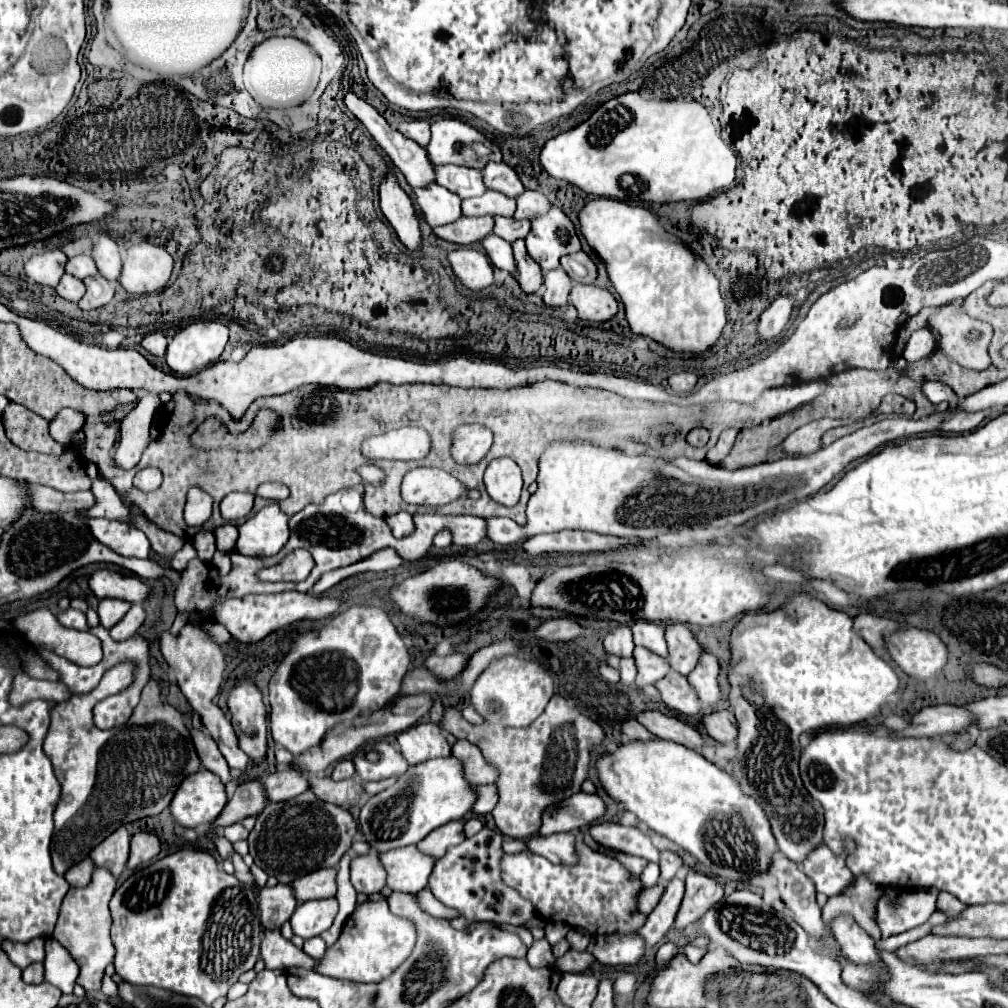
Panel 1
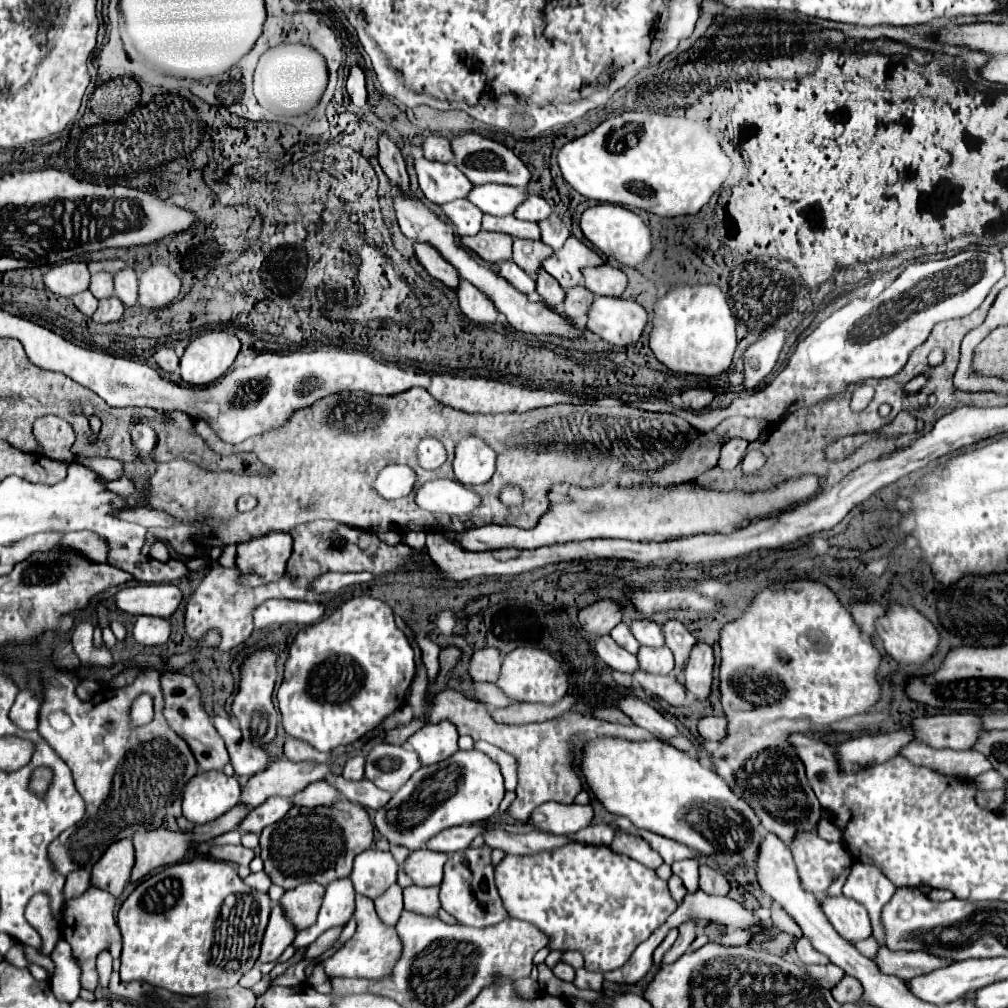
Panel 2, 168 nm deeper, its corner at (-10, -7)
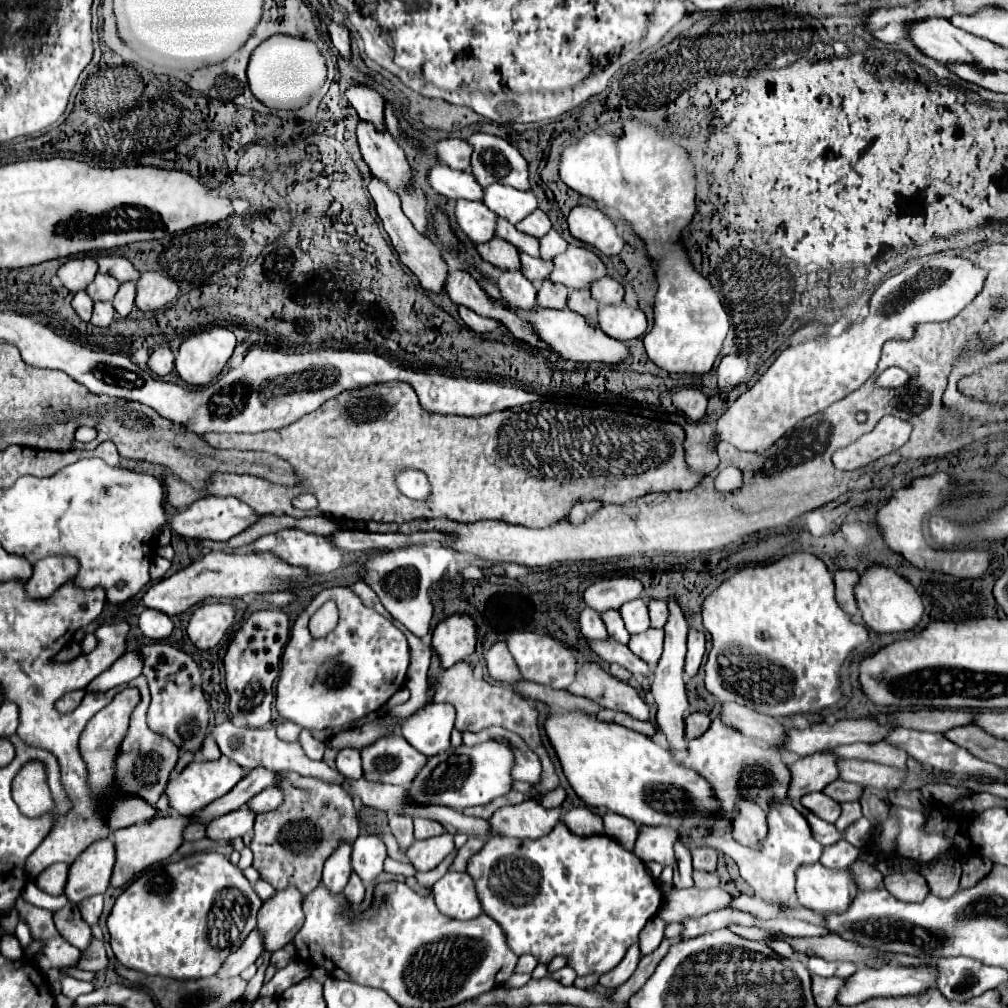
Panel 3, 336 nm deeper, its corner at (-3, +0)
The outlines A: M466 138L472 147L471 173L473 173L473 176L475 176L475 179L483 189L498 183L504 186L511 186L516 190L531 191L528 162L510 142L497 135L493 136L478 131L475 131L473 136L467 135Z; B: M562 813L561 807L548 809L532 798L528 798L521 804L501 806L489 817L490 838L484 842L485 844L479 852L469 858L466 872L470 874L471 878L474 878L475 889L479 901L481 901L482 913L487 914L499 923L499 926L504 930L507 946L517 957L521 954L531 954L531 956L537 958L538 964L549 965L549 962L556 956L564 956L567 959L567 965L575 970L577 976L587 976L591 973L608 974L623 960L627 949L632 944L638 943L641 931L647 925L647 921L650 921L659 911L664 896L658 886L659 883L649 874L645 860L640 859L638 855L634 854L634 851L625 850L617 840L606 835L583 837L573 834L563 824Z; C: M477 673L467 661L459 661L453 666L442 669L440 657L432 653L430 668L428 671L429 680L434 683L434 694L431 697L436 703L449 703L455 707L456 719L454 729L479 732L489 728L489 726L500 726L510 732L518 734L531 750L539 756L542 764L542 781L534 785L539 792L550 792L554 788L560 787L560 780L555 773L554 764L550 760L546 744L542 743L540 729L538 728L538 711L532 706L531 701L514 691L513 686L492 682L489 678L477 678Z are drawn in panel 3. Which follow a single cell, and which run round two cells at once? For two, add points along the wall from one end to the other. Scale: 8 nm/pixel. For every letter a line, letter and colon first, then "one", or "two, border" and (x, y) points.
A: one
B: two, border (560, 819), (548, 833), (541, 837), (490, 837)
C: one

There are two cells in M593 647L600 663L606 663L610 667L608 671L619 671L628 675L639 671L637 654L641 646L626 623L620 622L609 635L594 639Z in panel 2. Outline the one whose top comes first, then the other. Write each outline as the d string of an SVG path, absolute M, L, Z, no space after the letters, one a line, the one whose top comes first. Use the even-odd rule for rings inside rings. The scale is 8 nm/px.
M620 622L612 631L610 632L610 637L614 639L616 644L629 651L632 655L637 655L640 649L640 643L635 639L634 635L630 630L630 626L624 622Z
M601 635L601 637L594 639L593 647L600 663L610 667L608 671L619 671L621 673L628 673L633 675L634 672L639 671L639 664L637 655L632 655L623 647L616 644L610 635Z

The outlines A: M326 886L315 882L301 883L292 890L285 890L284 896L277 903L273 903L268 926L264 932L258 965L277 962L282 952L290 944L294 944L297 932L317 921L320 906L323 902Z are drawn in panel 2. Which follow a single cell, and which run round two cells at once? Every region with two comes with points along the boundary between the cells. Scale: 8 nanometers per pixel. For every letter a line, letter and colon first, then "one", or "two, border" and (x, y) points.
A: two, border (278, 902), (285, 912), (285, 916), (298, 930)

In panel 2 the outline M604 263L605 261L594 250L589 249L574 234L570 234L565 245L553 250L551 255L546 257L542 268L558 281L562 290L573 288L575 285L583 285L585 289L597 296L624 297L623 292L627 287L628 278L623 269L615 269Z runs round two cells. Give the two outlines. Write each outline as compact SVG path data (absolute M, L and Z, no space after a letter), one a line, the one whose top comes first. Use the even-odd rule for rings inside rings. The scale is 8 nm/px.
M570 234L565 245L553 250L551 255L546 257L542 268L558 281L562 290L565 290L575 285L583 285L583 268L597 267L604 263L605 261L594 250L589 249L574 234Z
M608 264L585 267L581 270L583 286L597 296L624 297L628 278L623 269L615 269Z

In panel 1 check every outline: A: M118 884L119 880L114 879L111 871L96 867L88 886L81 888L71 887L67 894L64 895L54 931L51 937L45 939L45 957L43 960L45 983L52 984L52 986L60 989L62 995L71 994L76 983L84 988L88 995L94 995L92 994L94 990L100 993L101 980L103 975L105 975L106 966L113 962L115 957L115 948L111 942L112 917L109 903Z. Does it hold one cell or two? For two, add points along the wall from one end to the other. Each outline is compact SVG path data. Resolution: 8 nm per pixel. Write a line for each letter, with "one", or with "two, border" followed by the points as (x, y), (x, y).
A: two, border (51, 937), (68, 952), (77, 964), (76, 982)

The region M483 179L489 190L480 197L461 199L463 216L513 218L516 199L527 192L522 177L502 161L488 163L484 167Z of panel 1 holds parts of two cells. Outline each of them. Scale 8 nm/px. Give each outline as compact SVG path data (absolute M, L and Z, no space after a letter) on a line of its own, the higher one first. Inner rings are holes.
M504 161L488 163L484 167L483 179L487 188L504 194L504 197L518 199L527 192L522 177Z
M487 190L487 193L480 197L461 199L463 216L469 217L506 217L513 218L516 212L516 199L504 197L496 190Z

